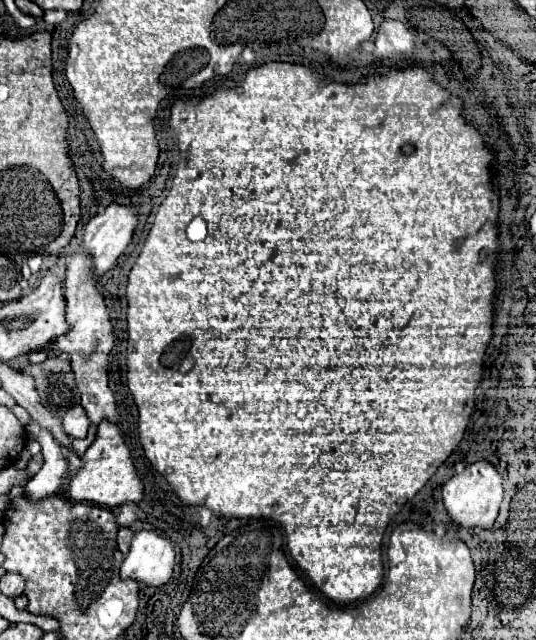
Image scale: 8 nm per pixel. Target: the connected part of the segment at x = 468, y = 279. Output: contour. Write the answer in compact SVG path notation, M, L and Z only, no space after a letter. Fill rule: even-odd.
M270 62L262 68L250 70L246 80L242 84L242 90L220 90L212 96L206 96L198 104L182 104L178 102L172 108L170 116L170 128L174 130L178 138L180 148L180 162L178 172L174 176L172 188L166 196L166 200L160 204L152 230L142 246L142 252L136 260L136 264L130 270L128 286L126 286L126 298L128 298L128 350L126 350L126 362L128 362L128 388L134 396L134 402L140 412L138 432L140 442L144 448L146 458L150 464L162 474L172 490L178 494L178 498L186 506L206 506L214 510L216 514L224 518L270 518L283 528L286 537L286 546L296 566L310 578L314 588L322 592L328 600L334 600L336 604L352 604L366 600L374 590L380 586L384 570L382 570L382 552L380 544L386 532L386 526L394 514L402 510L402 506L416 496L416 492L430 480L430 476L438 470L438 466L452 454L452 450L458 446L458 442L464 436L464 430L468 426L472 408L474 408L474 390L478 388L478 382L482 378L482 358L484 350L492 336L492 300L494 300L494 254L496 254L496 216L498 216L498 186L494 194L494 182L490 174L490 162L492 152L484 146L482 136L478 130L468 126L462 118L462 102L454 96L450 96L446 90L442 90L436 82L432 82L432 76L422 68L408 68L400 72L390 72L384 78L374 78L368 84L330 84L324 80L324 76L314 76L314 70L306 66L296 64L284 64L284 62ZM192 360L192 368L186 372L180 372L182 362Z

